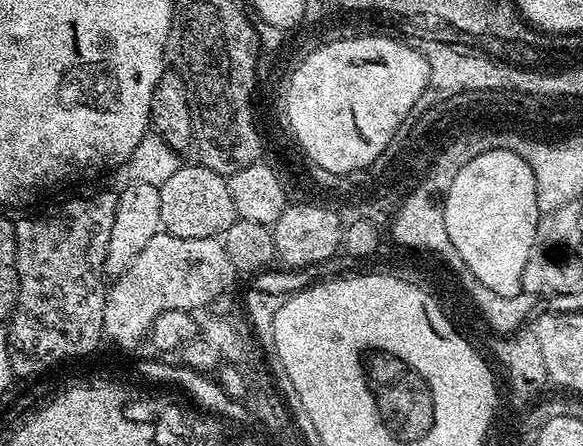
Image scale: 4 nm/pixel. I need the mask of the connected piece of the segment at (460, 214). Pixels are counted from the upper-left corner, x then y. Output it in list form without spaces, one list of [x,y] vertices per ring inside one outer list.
[[[491,149],[466,163],[454,175],[448,193],[444,196],[444,229],[452,244],[454,253],[472,273],[478,283],[496,292],[498,296],[516,299],[522,293],[521,281],[527,260],[535,247],[539,225],[538,199],[536,198],[534,172],[530,164],[509,149]]]

